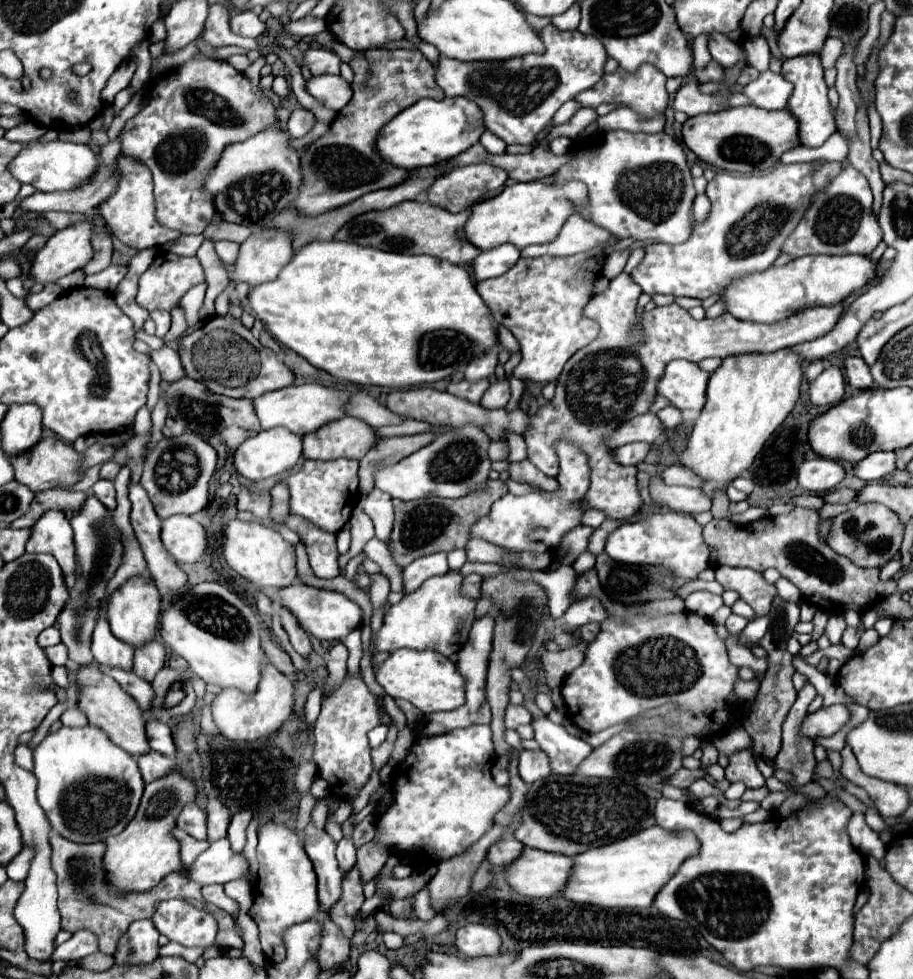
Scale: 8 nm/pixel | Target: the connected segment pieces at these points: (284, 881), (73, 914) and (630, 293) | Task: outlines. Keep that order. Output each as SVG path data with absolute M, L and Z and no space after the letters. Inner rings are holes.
M266 822L258 828L256 858L260 870L254 886L252 914L254 922L260 928L260 942L266 958L270 962L282 962L284 930L296 922L306 922L310 918L320 916L318 896L316 896L316 874L312 870L312 862L306 856L298 834L294 830L288 830L288 826L280 826L276 822Z
M52 832L50 844L52 844L52 852L54 852L52 868L58 874L56 882L58 882L58 910L62 916L62 930L68 930L72 934L78 930L90 930L92 934L96 934L102 954L112 954L116 950L118 938L128 930L128 926L134 920L152 918L152 914L156 912L156 904L162 900L170 900L170 898L190 902L192 906L210 912L218 920L216 944L220 948L242 948L242 940L240 940L240 934L236 932L234 918L230 914L222 912L220 908L204 902L204 898L200 894L200 886L196 882L188 880L184 870L168 874L156 888L152 888L144 894L118 894L114 888L108 886L106 874L102 870L102 854L106 850L106 846L102 842L76 844L76 842L70 842L70 840L62 838L60 834Z
M626 272L612 278L608 290L588 302L588 308L584 308L584 316L594 318L600 324L600 334L594 342L578 350L566 362L556 382L554 400L532 416L532 426L524 438L528 444L528 460L546 476L558 474L558 458L554 444L560 438L568 438L568 442L580 446L590 460L590 472L596 474L596 480L592 480L584 504L588 508L600 508L610 518L618 520L630 520L642 510L642 498L638 494L636 484L638 470L636 466L616 464L612 458L612 450L602 446L602 438L616 430L620 426L618 422L626 422L638 414L648 412L650 404L656 398L656 384L670 360L684 358L690 362L700 362L710 356L728 358L748 352L768 354L826 334L828 330L832 330L842 312L842 304L816 306L806 308L776 324L758 324L738 320L728 312L718 318L694 320L688 310L672 304L655 307L650 312L644 312L639 319L636 317L636 302L638 286L630 280L630 274ZM634 322L640 322L640 330L645 336L644 346L624 346L630 324ZM624 354L634 356L638 360L640 372L632 370L634 364L630 360L624 360Z

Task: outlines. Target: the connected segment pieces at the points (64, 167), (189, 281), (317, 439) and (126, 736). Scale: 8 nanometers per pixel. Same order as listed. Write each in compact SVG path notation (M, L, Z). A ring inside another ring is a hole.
M30 142L24 144L20 154L10 162L12 176L20 180L20 184L32 184L40 192L58 192L58 190L78 190L86 182L92 180L100 166L98 156L86 144L72 142Z
M160 252L152 266L140 276L140 282L138 282L138 296L136 296L136 302L146 308L148 312L152 310L172 310L178 306L180 298L196 284L202 284L204 282L204 270L200 266L200 260L196 256L176 256L172 252Z
M344 416L312 434L304 436L304 456L310 460L336 460L336 458L362 458L378 436L372 426L354 416Z
M84 666L84 668L76 668L76 680L82 686L82 690L80 690L80 710L88 716L90 724L102 728L114 744L124 748L134 758L152 752L152 748L148 744L146 728L144 728L146 722L144 722L142 708L138 706L138 702L130 694L122 692L120 684L114 678L102 674L96 666Z

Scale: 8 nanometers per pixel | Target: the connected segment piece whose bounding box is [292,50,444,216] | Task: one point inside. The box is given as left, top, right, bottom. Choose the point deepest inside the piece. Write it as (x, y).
(343, 165)

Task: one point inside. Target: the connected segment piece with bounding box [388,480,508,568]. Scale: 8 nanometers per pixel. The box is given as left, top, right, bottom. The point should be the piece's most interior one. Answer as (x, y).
(429, 525)

